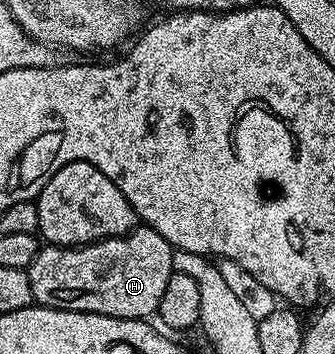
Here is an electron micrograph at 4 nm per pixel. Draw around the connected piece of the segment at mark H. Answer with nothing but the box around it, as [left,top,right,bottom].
[28,226,175,320]

